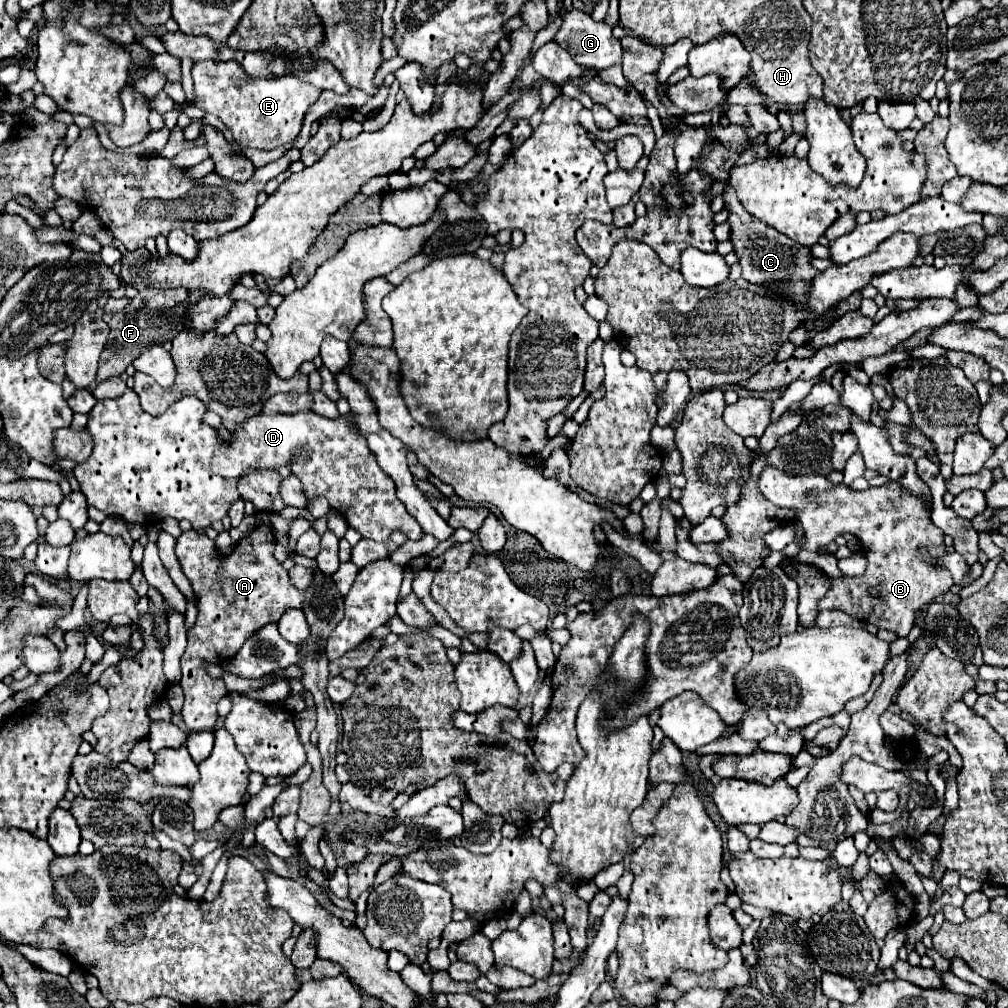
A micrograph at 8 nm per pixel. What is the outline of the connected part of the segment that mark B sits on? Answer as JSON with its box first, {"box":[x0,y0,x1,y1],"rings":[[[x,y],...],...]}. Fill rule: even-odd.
{"box":[758,465,954,637],"rings":[[[766,465],[758,477],[758,489],[774,505],[798,511],[798,521],[805,531],[805,543],[802,549],[816,553],[820,547],[828,546],[831,541],[843,533],[852,533],[862,541],[862,547],[864,547],[864,553],[868,559],[868,567],[866,567],[864,575],[830,579],[832,587],[828,591],[828,595],[820,601],[820,605],[818,605],[820,611],[838,609],[838,611],[844,611],[850,617],[856,617],[856,619],[870,623],[878,629],[888,629],[888,631],[894,631],[898,637],[906,637],[914,625],[916,611],[924,603],[930,603],[934,597],[950,591],[950,587],[954,585],[948,569],[934,565],[934,563],[926,563],[920,557],[920,547],[927,548],[929,552],[945,550],[944,533],[930,521],[930,511],[926,509],[926,505],[922,505],[918,501],[918,497],[902,491],[902,487],[898,487],[896,483],[886,483],[882,487],[868,487],[866,491],[850,491],[846,485],[832,485],[828,479],[824,479],[820,475],[808,475],[808,477],[806,475],[788,475],[786,471]],[[868,587],[878,587],[880,599],[872,599],[868,595]]]}

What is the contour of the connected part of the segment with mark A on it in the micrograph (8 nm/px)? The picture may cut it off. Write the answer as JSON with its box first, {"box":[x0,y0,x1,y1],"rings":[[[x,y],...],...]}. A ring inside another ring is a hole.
{"box":[175,525,304,731],"rings":[[[264,525],[256,527],[248,537],[240,539],[234,551],[226,555],[222,561],[217,557],[214,541],[194,530],[183,532],[176,539],[175,554],[198,599],[198,619],[194,627],[188,631],[188,647],[181,658],[181,688],[186,695],[182,719],[190,731],[206,731],[206,729],[212,731],[218,719],[216,705],[224,695],[228,695],[228,691],[220,679],[212,679],[208,675],[204,664],[224,663],[232,659],[240,651],[244,641],[252,637],[258,629],[262,629],[268,623],[278,623],[280,615],[284,615],[288,609],[302,609],[304,591],[296,589],[288,581],[288,571],[274,559],[274,533]]]}

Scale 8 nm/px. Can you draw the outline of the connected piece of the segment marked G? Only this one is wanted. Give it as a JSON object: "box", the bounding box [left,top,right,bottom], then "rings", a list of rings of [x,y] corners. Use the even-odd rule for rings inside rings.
{"box":[554,7,622,69],"rings":[[[576,7],[566,9],[562,17],[562,25],[554,35],[554,41],[566,49],[578,65],[594,65],[596,69],[606,69],[610,65],[622,63],[622,47],[620,41],[612,35],[612,27],[608,23],[596,23],[588,13],[578,11]]]}

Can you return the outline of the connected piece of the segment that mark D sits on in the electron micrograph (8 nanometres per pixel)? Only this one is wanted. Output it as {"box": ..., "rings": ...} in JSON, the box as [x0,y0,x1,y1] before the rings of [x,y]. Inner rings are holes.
{"box":[212,411,422,541],"rings":[[[314,411],[290,415],[258,413],[238,425],[226,447],[212,459],[212,471],[224,479],[240,479],[250,471],[278,469],[282,465],[290,467],[302,481],[308,501],[326,497],[330,507],[344,515],[348,525],[360,531],[362,537],[386,541],[394,531],[400,531],[412,541],[422,539],[422,527],[418,527],[418,521],[396,497],[394,481],[380,469],[366,439],[362,439],[356,425],[350,425],[346,417],[326,419]]]}

